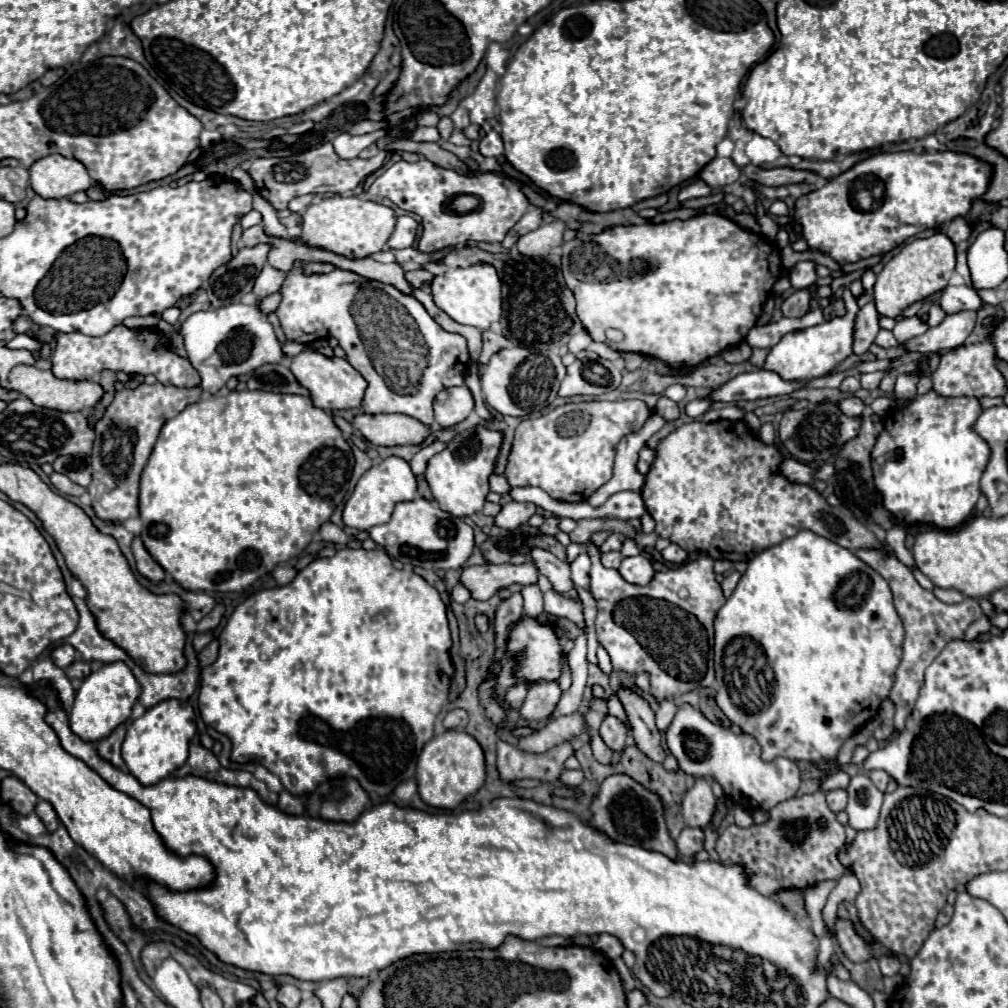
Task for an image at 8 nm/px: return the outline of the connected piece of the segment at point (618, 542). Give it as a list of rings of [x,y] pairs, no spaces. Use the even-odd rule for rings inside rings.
[[[610,534],[608,540],[600,546],[600,552],[610,552],[610,550],[618,550],[624,542],[624,534]]]

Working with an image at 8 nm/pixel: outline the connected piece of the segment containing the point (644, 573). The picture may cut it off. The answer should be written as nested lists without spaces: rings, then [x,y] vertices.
[[[642,554],[630,556],[630,558],[622,558],[622,562],[618,566],[618,572],[626,582],[640,584],[640,586],[648,584],[652,580],[652,576],[654,576],[654,568],[652,568],[650,560],[644,558]]]

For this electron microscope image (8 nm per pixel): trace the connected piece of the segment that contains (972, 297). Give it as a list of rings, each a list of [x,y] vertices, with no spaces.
[[[946,286],[940,298],[940,306],[946,314],[956,314],[962,310],[978,310],[982,306],[982,300],[970,286]]]

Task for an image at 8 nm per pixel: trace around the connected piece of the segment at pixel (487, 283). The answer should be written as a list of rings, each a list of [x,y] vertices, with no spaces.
[[[478,262],[466,268],[446,270],[436,276],[432,282],[432,296],[438,308],[442,308],[452,320],[460,324],[470,324],[478,330],[488,330],[494,322],[502,317],[502,282],[494,270],[494,266]]]

